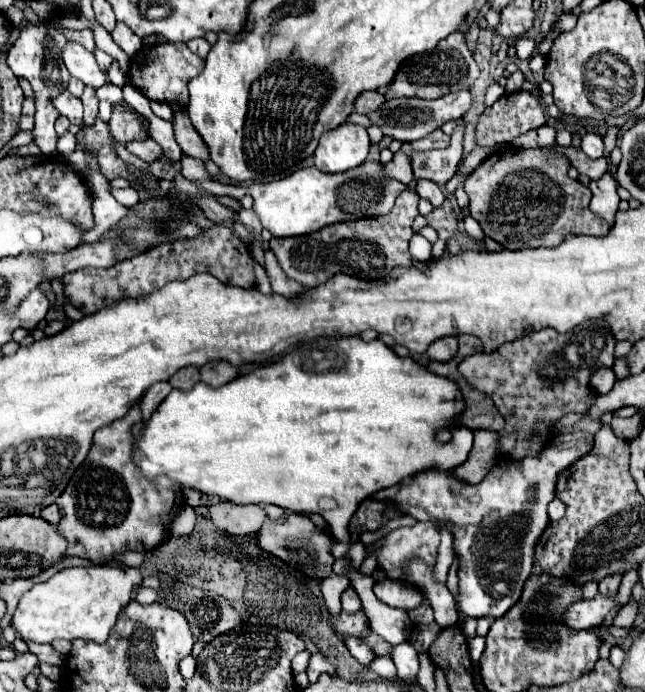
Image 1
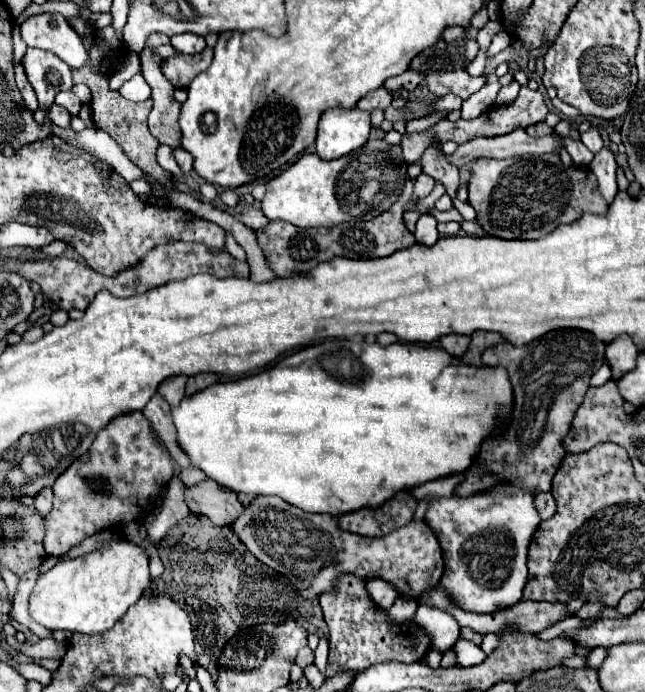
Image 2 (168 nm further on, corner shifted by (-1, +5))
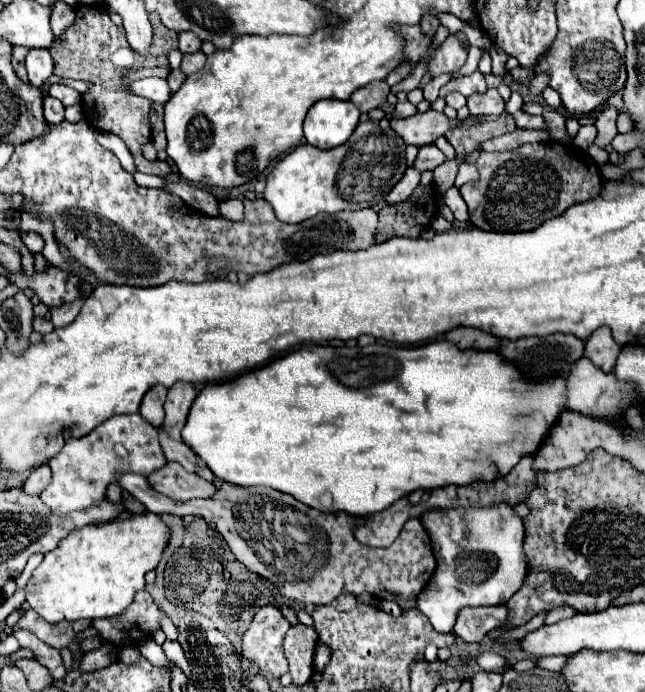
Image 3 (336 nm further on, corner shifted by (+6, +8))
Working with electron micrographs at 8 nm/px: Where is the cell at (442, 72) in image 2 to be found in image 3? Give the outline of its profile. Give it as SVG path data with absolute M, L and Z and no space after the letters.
M476 70L474 74L470 76L464 76L464 78L458 78L458 80L450 80L446 86L442 86L442 98L450 92L460 92L464 96L472 96L472 94L484 94L488 90L486 82L484 82L484 76Z

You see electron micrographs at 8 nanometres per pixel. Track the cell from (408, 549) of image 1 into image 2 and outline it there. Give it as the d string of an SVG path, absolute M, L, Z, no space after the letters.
M255 497L233 523L233 529L261 563L289 579L305 599L331 591L333 579L341 571L353 573L365 581L373 577L389 581L397 587L399 597L419 599L429 585L439 583L445 567L439 541L425 521L411 521L381 539L367 539L341 531L337 527L337 517L307 513L279 497Z

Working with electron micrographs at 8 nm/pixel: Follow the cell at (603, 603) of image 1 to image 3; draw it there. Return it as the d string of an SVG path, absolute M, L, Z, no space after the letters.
M490 606L490 608L462 608L458 612L454 634L464 642L482 642L482 638L504 624L508 618L506 606Z

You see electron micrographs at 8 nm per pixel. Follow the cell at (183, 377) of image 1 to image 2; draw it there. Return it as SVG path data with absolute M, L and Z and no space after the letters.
M183 375L169 377L159 385L159 393L169 401L171 407L177 407L179 401L185 397L185 383L187 383L187 377Z

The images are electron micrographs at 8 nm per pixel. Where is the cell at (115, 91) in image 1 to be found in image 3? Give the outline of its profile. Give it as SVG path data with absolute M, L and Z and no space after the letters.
M144 78L144 80L136 80L132 84L132 92L138 94L138 96L144 96L148 100L154 100L154 102L160 102L164 104L168 98L170 98L170 88L168 88L168 82L164 78Z

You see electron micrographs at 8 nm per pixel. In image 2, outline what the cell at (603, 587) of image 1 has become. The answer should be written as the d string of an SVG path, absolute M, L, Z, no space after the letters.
M595 601L595 603L585 603L575 615L581 617L581 619L587 619L587 621L595 621L599 617L599 613L605 609L605 605L601 601Z

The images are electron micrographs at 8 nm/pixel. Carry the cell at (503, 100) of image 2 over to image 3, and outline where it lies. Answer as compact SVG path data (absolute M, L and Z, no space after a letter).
M490 88L486 94L474 94L468 98L470 114L502 114L504 100L500 98L498 90Z

